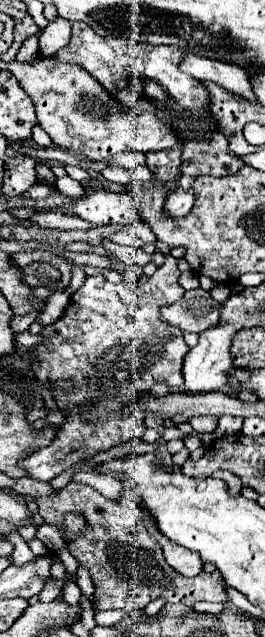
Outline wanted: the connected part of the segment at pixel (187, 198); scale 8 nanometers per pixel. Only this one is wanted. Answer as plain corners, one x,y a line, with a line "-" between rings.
176,189
176,191
170,191
168,197
166,197
166,203
164,203
164,211
170,215
170,217
180,217
180,215
186,215
194,205
194,193
192,189
190,191
184,191
184,189

